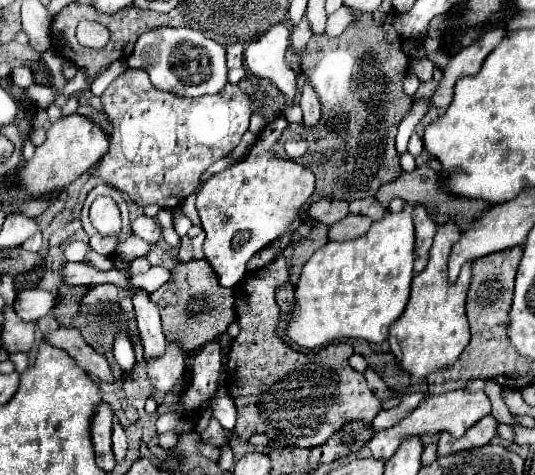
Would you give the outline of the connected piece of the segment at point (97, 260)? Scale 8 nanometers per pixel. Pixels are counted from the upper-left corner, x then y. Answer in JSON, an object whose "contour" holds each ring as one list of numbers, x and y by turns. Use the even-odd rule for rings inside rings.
{"contour":[[90,251,90,253,88,253,88,257,86,257,86,261,88,261,88,263,92,263,96,269,102,269,102,271,108,271,108,269,112,269,112,267,114,267,114,263,112,263,112,259,110,259,110,257,100,255,100,253,96,253,96,251]]}

